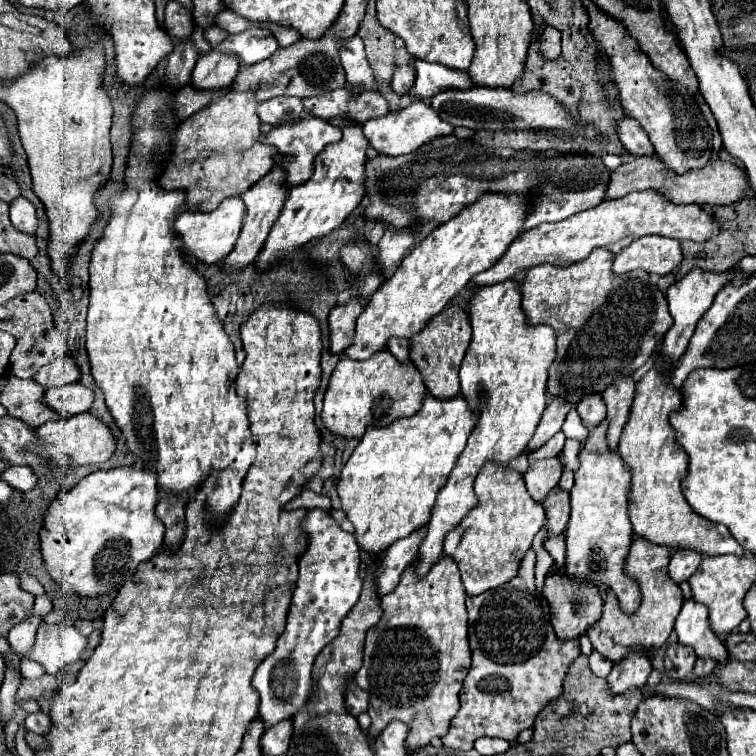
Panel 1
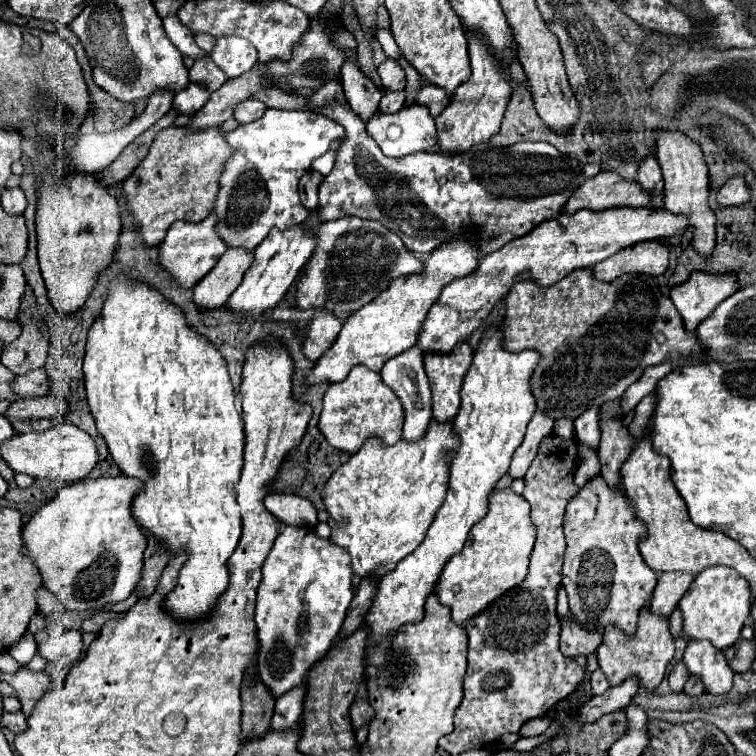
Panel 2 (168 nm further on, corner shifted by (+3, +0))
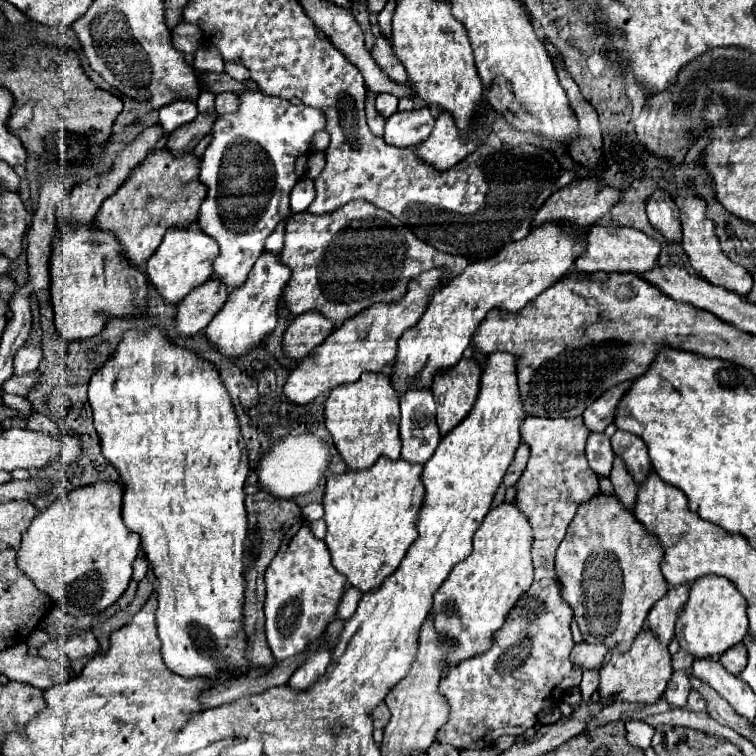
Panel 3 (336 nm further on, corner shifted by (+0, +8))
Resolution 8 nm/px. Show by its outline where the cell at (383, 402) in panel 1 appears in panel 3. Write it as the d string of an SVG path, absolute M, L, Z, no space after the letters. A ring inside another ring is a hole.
M364 372L360 380L334 388L326 400L324 418L334 446L352 470L368 468L380 456L388 456L392 460L400 458L400 406L384 372Z

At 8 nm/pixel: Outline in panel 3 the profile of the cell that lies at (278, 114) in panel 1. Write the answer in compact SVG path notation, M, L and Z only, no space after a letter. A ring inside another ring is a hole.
M224 92L216 96L216 114L236 112L238 106L240 106L240 98L236 92Z

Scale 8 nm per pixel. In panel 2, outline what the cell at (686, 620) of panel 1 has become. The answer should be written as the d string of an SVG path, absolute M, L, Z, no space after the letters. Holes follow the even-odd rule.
M689 644L683 656L683 664L687 666L689 674L697 676L707 694L725 696L733 686L733 670L725 664L723 652L717 652L711 644Z

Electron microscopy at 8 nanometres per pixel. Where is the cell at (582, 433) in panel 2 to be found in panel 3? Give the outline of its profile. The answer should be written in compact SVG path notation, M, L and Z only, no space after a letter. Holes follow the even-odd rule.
M590 432L588 442L586 442L586 458L590 468L600 474L600 476L608 476L610 468L612 468L612 460L614 460L614 452L610 446L610 438L604 432Z

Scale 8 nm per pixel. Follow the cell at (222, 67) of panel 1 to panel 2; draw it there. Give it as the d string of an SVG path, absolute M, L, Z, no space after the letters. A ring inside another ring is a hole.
M189 84L185 92L177 92L173 96L173 110L177 110L177 114L195 114L207 102L207 98L209 94L203 86Z

